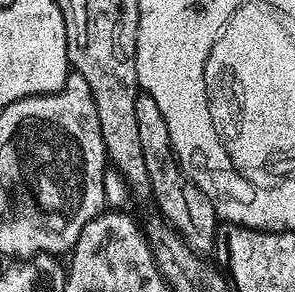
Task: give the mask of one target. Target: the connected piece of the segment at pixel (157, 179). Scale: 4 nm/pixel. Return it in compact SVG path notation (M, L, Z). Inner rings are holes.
M142 93L135 101L138 136L141 139L142 159L146 162L148 172L147 188L152 189L152 197L160 208L160 213L169 221L177 237L183 239L199 255L211 254L216 247L216 231L218 218L210 199L184 173L176 153L170 143L170 131L166 127L166 119L154 99Z

